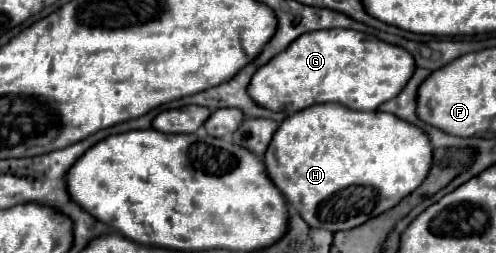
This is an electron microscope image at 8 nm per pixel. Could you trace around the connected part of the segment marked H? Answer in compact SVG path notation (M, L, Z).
M318 104L288 116L280 124L266 150L264 164L272 182L286 196L288 204L292 204L306 220L306 224L338 232L356 228L370 218L380 216L416 190L432 168L432 146L426 132L396 118L394 114L384 114L380 110L356 112L342 104Z

